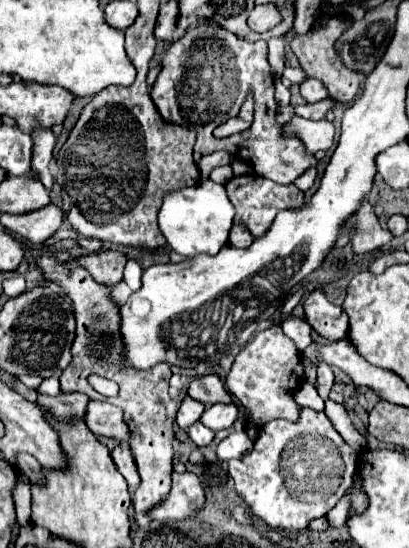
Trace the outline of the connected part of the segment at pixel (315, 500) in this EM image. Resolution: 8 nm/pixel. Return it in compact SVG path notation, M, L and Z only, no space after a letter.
M303 408L301 420L297 424L289 424L287 420L273 420L261 426L253 452L245 458L229 460L229 476L235 482L237 494L245 500L245 504L251 508L251 512L257 518L267 522L271 528L297 532L297 530L305 530L309 520L325 516L335 506L335 502L331 502L333 494L337 494L337 500L339 500L351 488L355 458L357 458L357 452L345 444L345 440L333 428L325 412Z

